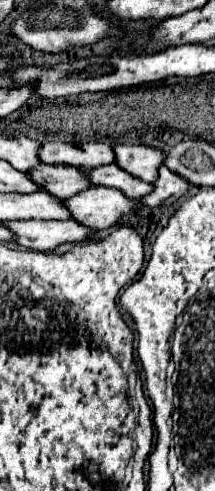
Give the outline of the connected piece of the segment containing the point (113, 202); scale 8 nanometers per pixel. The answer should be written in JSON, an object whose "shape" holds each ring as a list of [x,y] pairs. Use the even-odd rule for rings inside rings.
{"shape":[[[85,189],[75,197],[63,201],[67,209],[71,209],[71,217],[77,223],[83,223],[89,229],[109,229],[111,225],[119,223],[119,219],[133,211],[139,201],[127,199],[117,189]]]}

